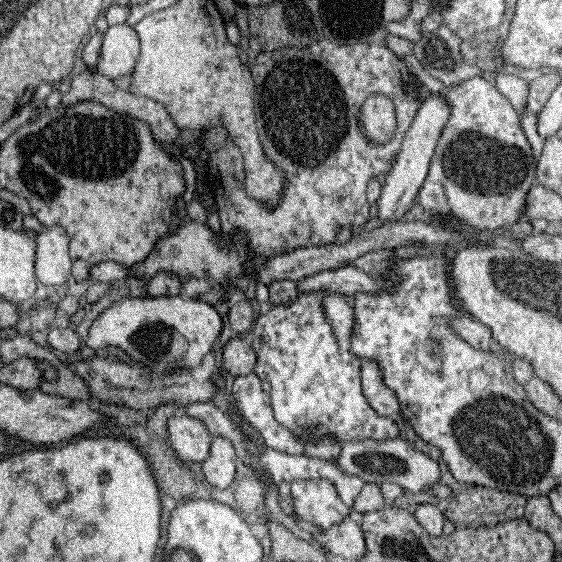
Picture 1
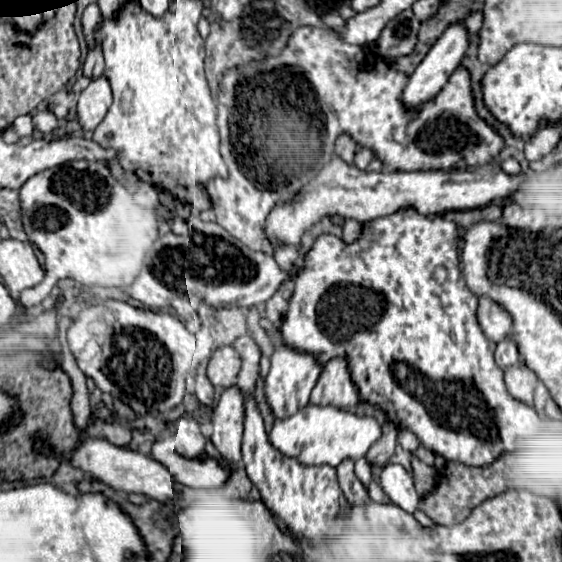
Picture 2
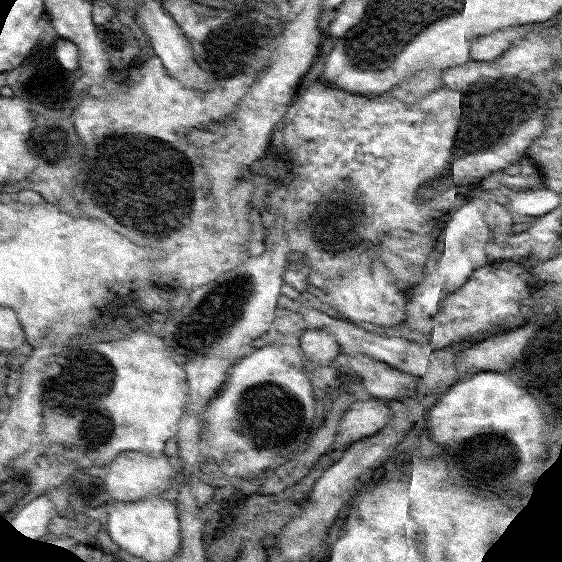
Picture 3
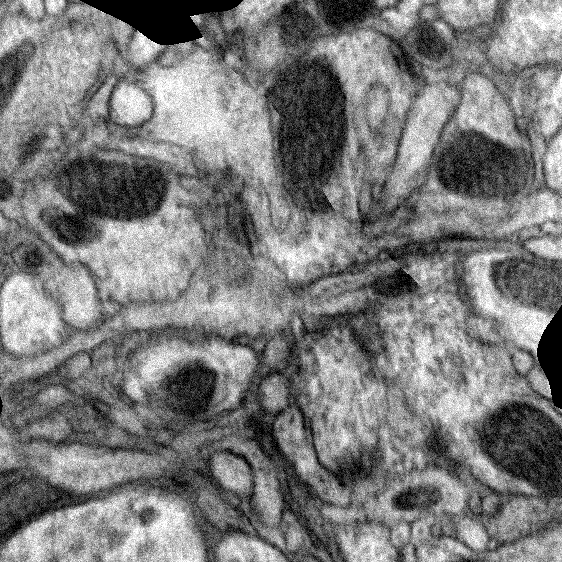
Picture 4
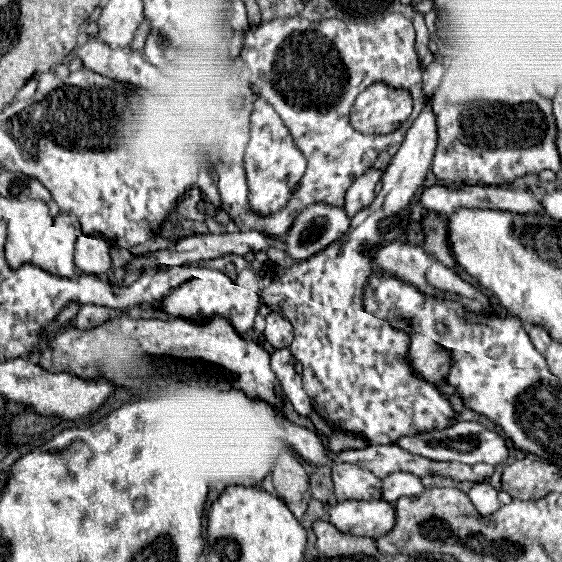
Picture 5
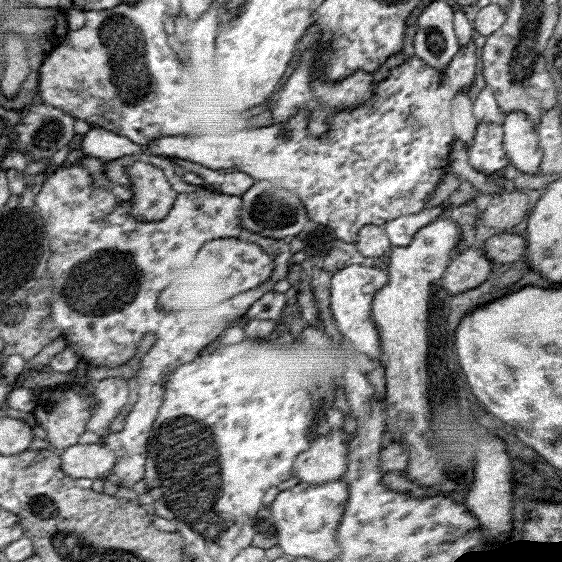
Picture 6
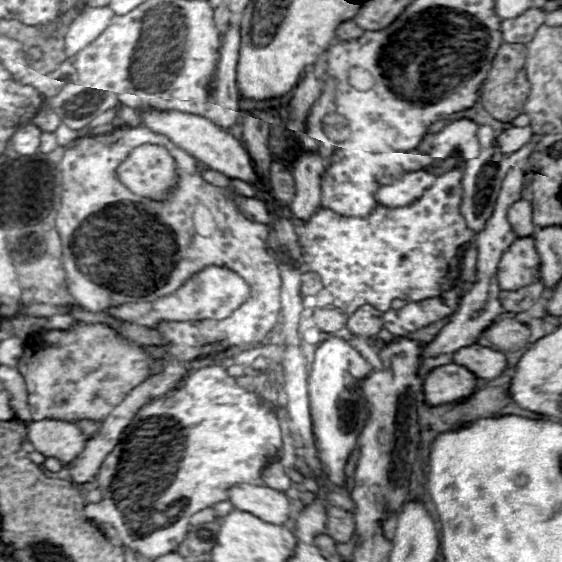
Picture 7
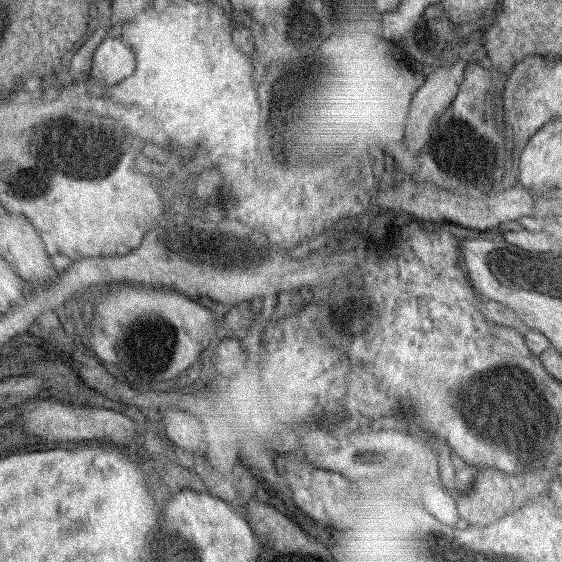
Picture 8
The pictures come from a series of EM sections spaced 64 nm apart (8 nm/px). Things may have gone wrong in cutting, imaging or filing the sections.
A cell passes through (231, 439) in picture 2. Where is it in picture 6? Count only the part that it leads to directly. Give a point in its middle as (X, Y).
(506, 247)

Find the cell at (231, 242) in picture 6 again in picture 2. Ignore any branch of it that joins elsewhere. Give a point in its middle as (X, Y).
(159, 112)

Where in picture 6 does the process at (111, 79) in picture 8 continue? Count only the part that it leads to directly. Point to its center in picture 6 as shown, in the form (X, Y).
(96, 460)

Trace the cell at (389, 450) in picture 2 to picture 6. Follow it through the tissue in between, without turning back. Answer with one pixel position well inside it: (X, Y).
(487, 108)

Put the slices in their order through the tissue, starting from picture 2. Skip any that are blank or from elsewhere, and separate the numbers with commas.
2, 3, 8, 4, 1, 7, 5, 6

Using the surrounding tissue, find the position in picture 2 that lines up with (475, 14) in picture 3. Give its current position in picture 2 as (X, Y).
(543, 352)

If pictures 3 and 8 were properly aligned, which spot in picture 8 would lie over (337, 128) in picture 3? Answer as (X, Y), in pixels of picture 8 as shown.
(435, 271)

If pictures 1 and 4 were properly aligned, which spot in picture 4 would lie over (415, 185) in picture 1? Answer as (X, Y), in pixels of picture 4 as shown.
(411, 198)

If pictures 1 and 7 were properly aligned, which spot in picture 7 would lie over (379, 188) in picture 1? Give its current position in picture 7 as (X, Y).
(208, 170)

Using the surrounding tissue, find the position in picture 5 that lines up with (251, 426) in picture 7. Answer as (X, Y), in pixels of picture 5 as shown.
(133, 212)

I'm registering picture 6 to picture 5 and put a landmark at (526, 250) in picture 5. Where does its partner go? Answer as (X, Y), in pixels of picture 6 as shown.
(245, 32)

